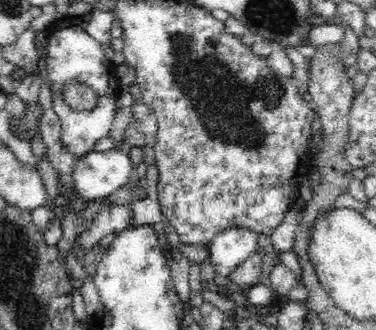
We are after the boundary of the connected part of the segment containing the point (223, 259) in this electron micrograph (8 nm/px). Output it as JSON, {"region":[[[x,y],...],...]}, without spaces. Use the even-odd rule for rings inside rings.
{"region":[[[231,227],[218,234],[209,244],[209,260],[214,272],[228,278],[234,268],[260,250],[258,238],[259,234],[244,227]]]}

